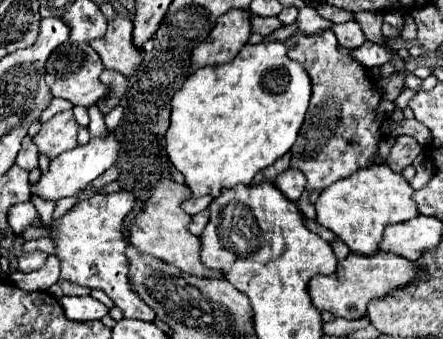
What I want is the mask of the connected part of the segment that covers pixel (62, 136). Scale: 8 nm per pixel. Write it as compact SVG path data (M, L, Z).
M63 111L41 125L41 131L33 137L33 143L39 147L39 153L53 159L77 145L77 129L79 125L73 111Z

